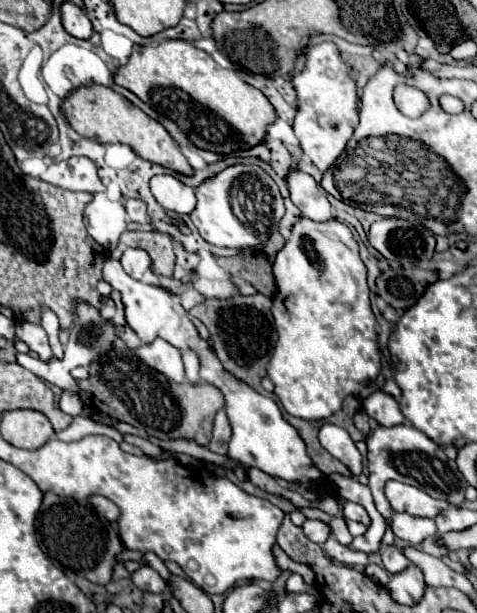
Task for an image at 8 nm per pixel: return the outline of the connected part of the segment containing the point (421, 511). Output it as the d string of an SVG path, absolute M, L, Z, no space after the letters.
M387 481L385 495L395 511L407 511L407 513L413 513L415 517L433 519L441 509L447 507L445 501L433 499L425 491L399 481Z

